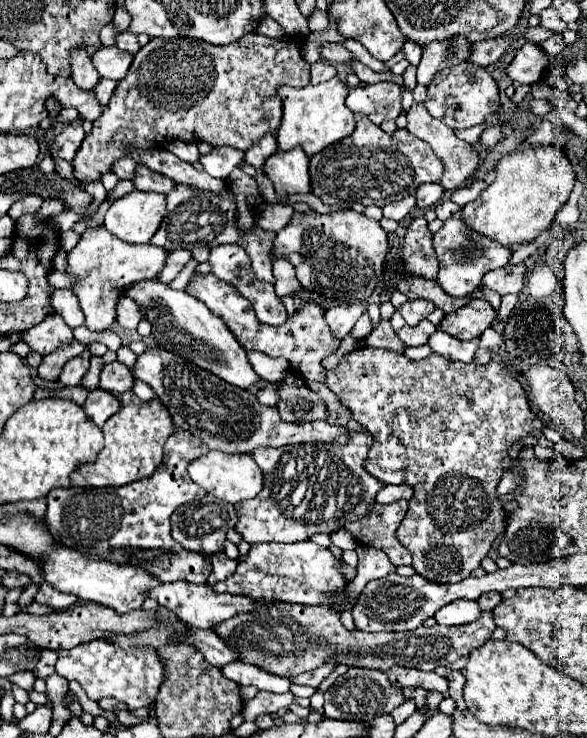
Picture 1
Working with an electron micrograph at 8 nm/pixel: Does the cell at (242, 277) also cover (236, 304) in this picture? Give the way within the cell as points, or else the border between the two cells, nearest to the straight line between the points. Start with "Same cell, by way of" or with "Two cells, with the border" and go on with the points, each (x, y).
Two cells, with the border (209, 274), (215, 275), (215, 278), (234, 286), (235, 290), (251, 303), (252, 309), (260, 323), (267, 326), (282, 326), (287, 319)

